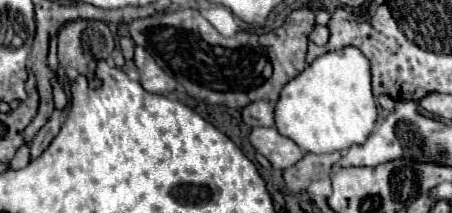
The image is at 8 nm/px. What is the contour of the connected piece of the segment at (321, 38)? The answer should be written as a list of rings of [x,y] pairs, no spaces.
[[[315,24],[315,26],[313,26],[313,30],[311,30],[311,34],[309,34],[309,40],[311,40],[311,42],[315,42],[317,46],[325,46],[325,44],[327,44],[327,40],[329,40],[329,30],[327,30],[325,26]]]

